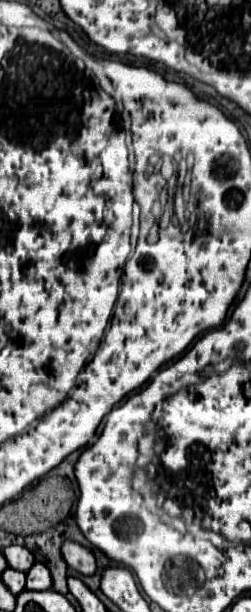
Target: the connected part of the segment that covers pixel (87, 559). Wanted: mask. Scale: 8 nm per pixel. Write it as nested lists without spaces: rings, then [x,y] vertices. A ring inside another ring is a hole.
[[[65,539],[61,543],[61,555],[63,555],[63,559],[65,559],[65,563],[69,567],[73,567],[75,571],[79,571],[83,575],[91,575],[97,569],[93,553],[87,547],[83,547],[81,543],[77,543],[77,541]]]

